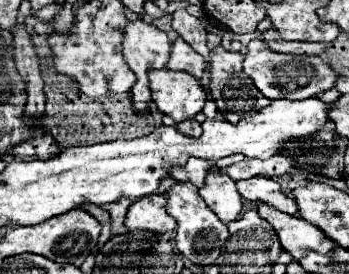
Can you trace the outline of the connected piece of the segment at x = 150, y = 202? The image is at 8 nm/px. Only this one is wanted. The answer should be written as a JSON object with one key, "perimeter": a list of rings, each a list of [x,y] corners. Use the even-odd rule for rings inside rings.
{"perimeter":[[[145,195],[143,199],[137,199],[127,215],[125,215],[125,227],[129,231],[133,229],[145,229],[153,233],[167,233],[177,227],[175,219],[165,211],[165,197],[163,195]]]}

